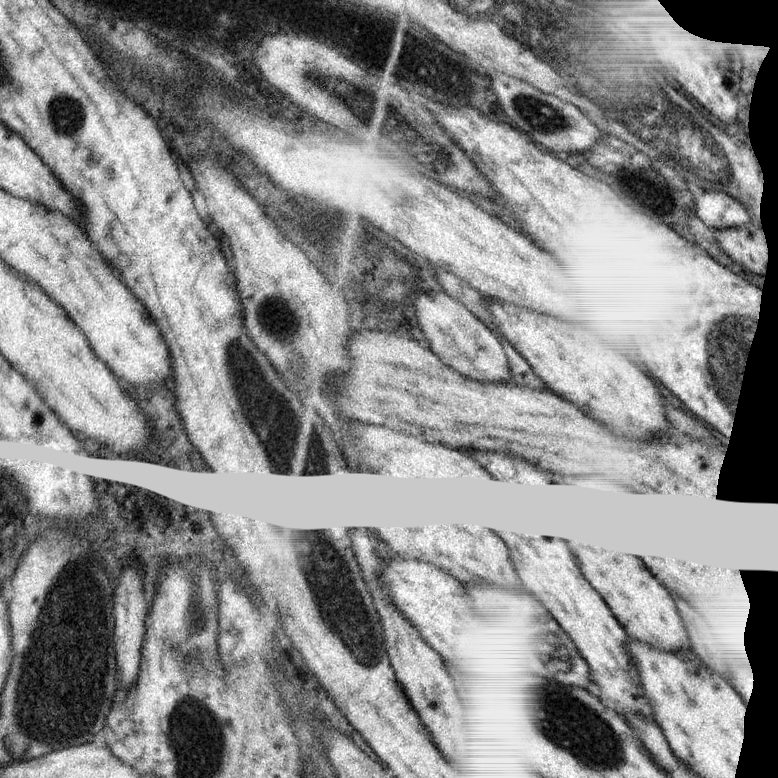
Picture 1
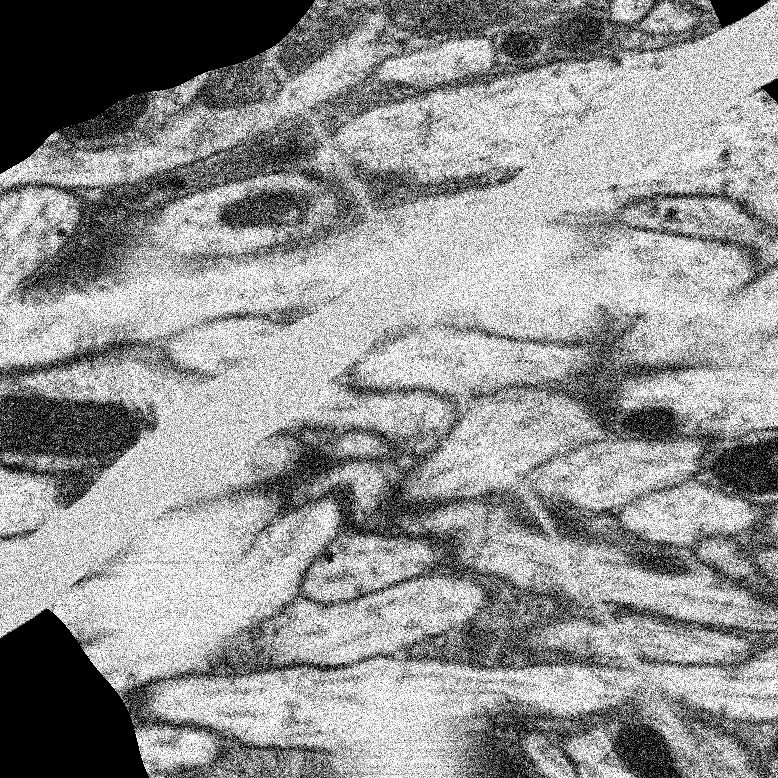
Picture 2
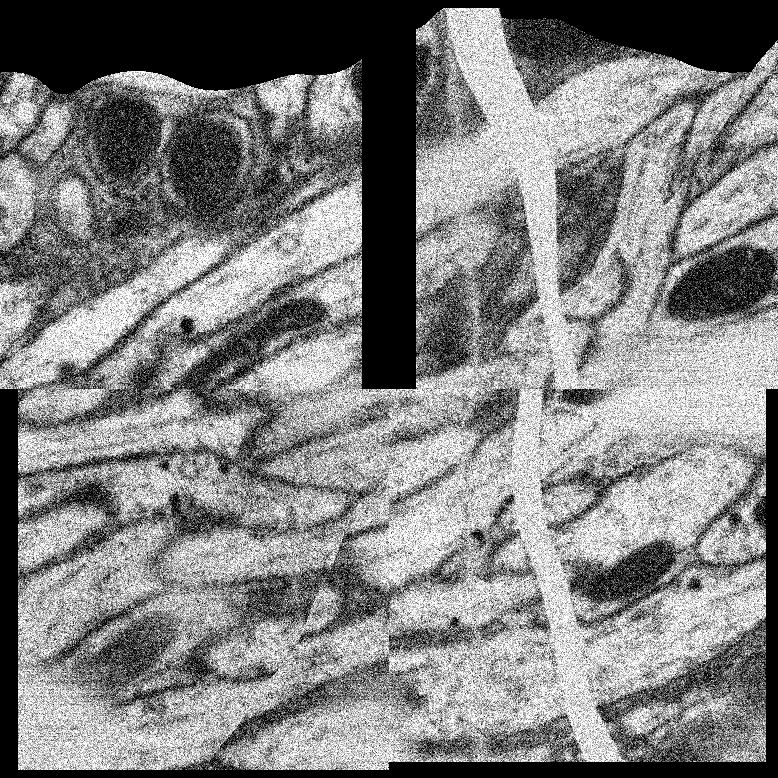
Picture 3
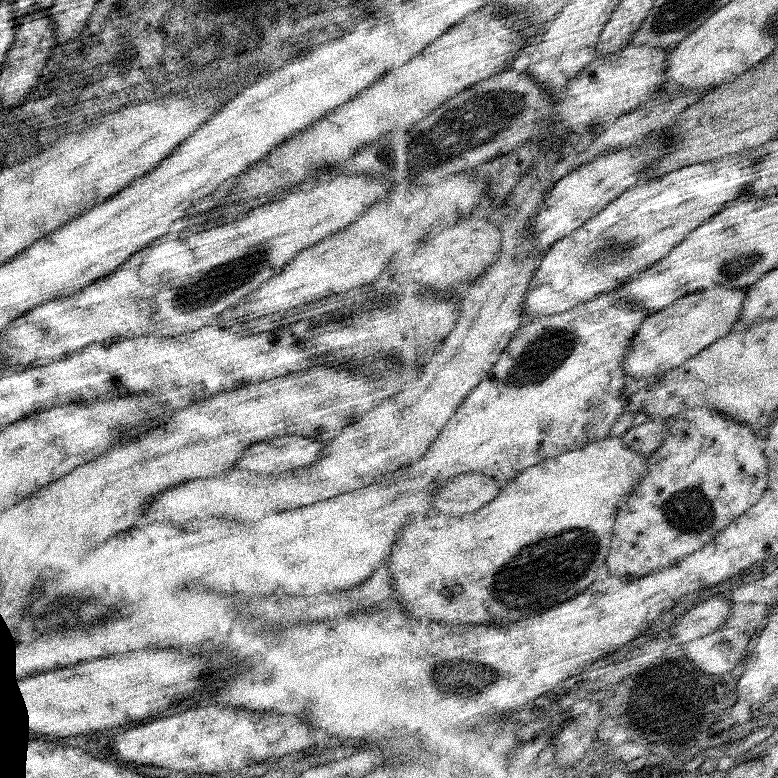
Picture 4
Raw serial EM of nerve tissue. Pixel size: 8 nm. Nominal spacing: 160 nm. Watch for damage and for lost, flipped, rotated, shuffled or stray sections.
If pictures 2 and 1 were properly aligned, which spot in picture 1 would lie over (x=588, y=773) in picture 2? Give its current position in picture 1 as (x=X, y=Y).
(x=141, y=721)

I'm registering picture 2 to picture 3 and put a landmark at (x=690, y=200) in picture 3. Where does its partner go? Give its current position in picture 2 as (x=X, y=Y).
(x=767, y=549)

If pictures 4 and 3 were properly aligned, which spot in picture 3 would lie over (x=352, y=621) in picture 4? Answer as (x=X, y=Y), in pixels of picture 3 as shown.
(x=404, y=632)

